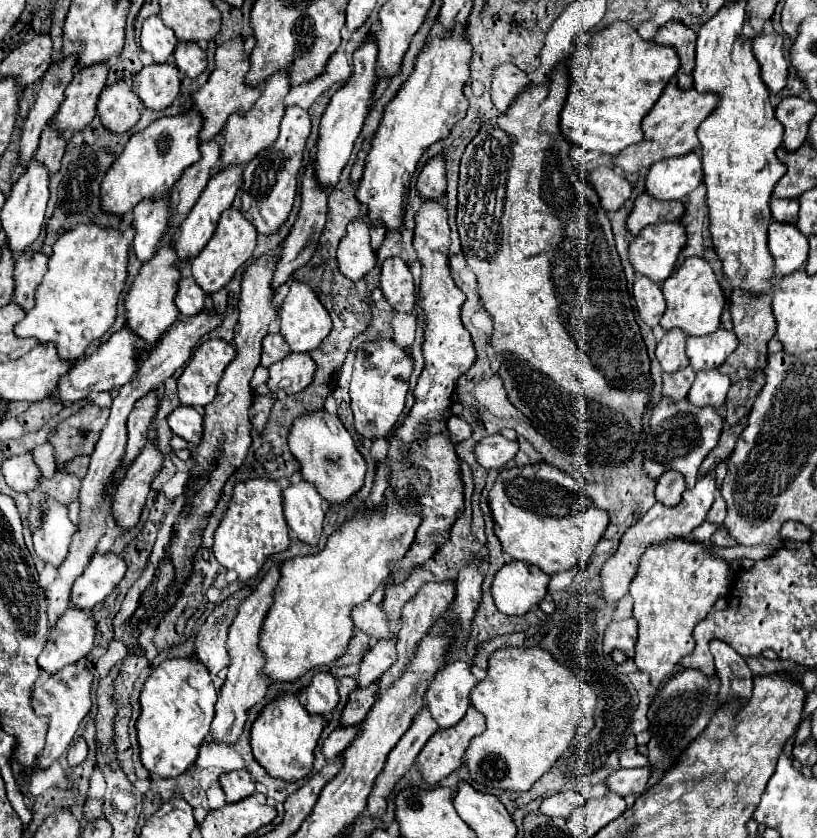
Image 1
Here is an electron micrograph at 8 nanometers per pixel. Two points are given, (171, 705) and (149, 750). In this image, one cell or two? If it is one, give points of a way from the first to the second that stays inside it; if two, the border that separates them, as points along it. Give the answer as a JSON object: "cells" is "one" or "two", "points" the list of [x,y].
{"cells":"one","points":[[173,733]]}

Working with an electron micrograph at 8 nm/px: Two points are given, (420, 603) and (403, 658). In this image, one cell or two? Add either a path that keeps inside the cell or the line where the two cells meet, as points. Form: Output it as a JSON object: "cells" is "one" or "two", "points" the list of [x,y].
{"cells":"one","points":[[404,636]]}

